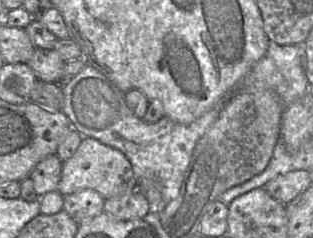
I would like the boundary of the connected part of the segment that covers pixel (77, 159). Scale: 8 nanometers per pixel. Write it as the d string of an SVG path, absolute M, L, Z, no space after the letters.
M83 137L74 155L62 162L57 191L65 196L84 189L95 190L104 199L110 199L138 190L138 181L130 161L122 152L95 138Z

